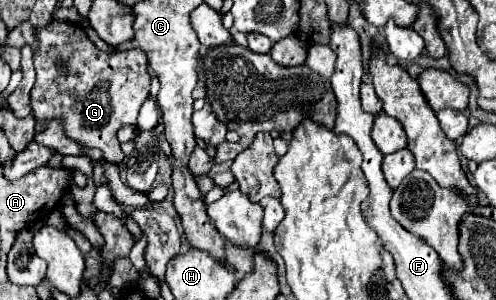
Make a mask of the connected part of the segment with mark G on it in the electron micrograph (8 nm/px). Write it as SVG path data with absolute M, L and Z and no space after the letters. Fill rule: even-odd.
M52 20L38 30L40 46L34 52L36 84L32 88L32 112L38 120L62 118L66 134L88 148L100 148L104 158L120 164L124 154L116 138L116 130L124 124L136 124L138 110L150 94L150 74L146 52L130 50L108 54L98 50L84 28L72 22ZM58 64L66 64L70 72L62 76Z

